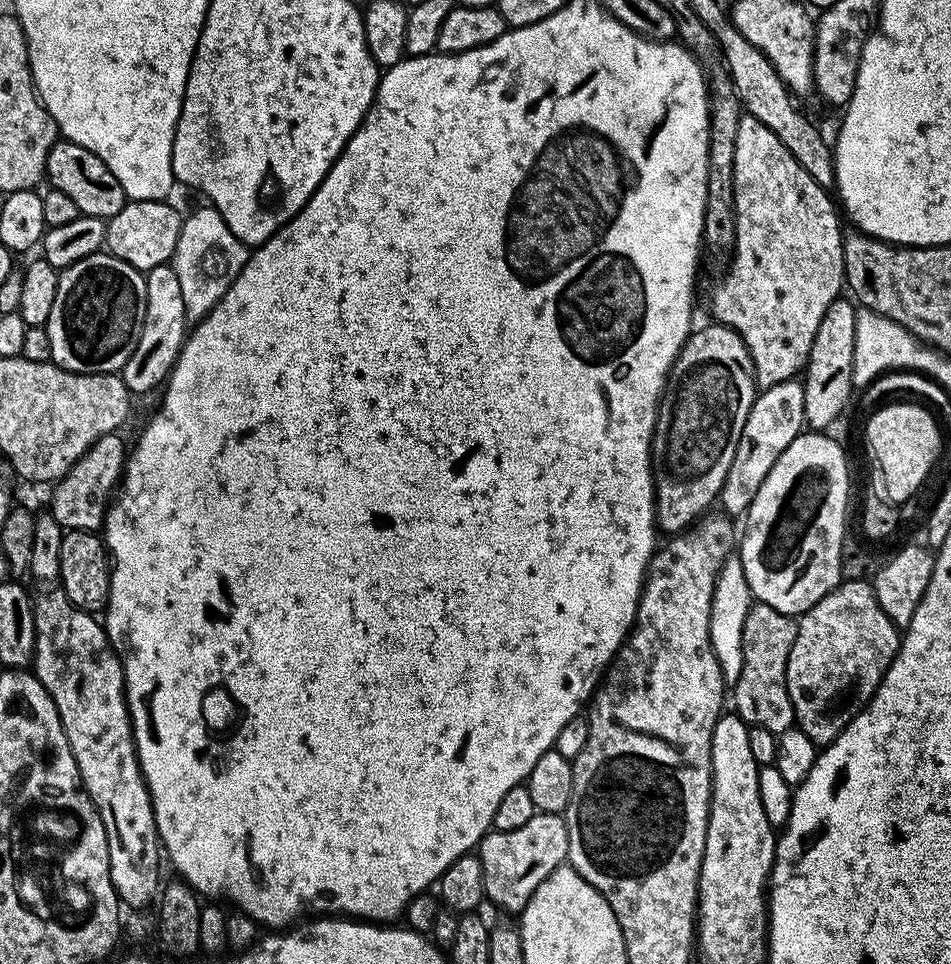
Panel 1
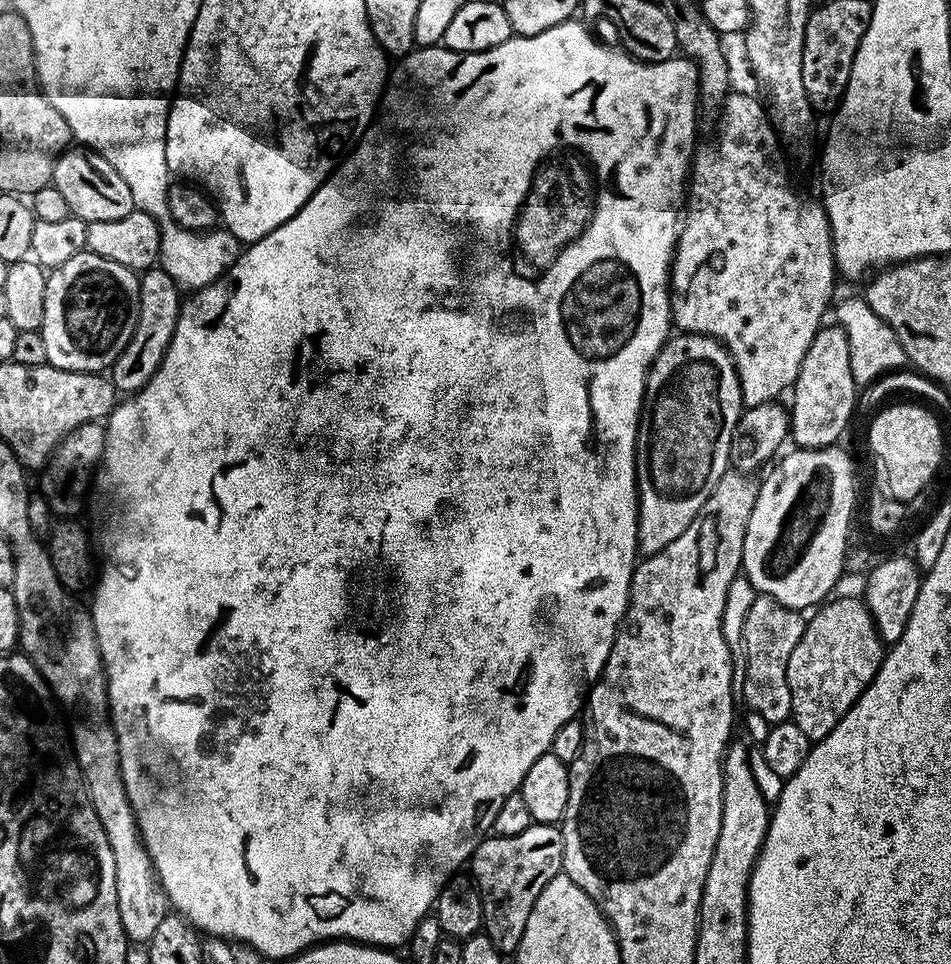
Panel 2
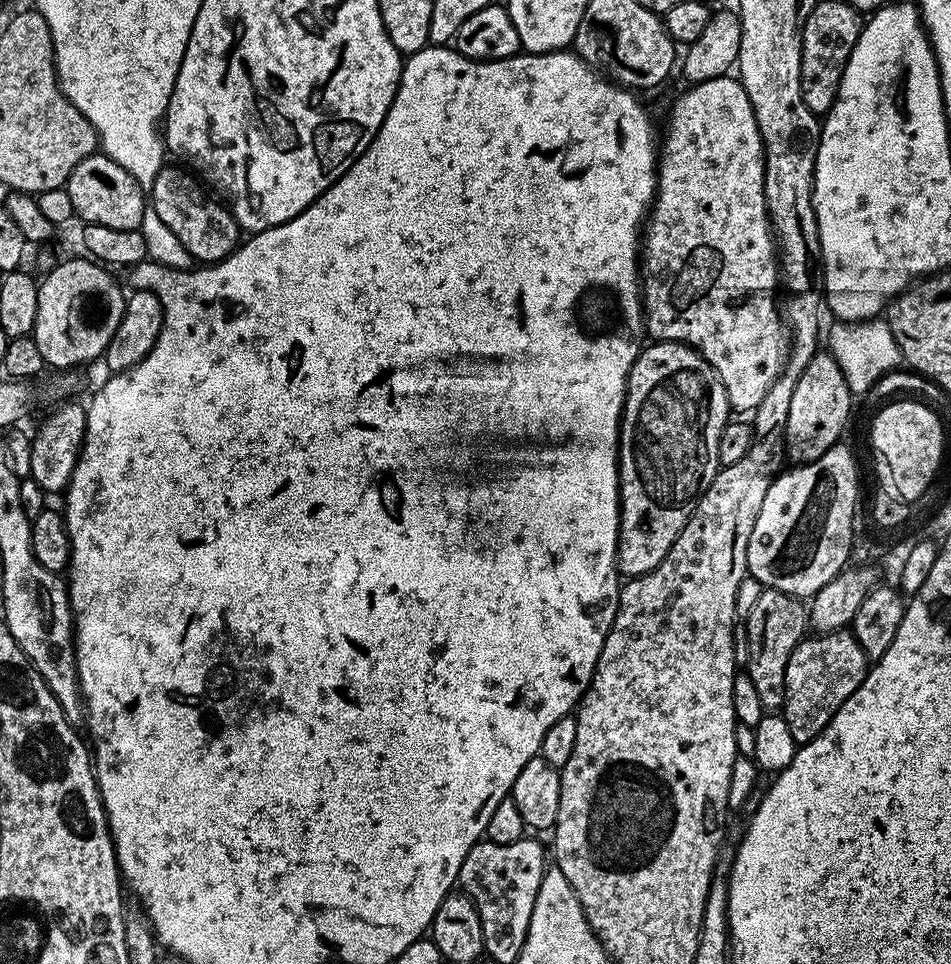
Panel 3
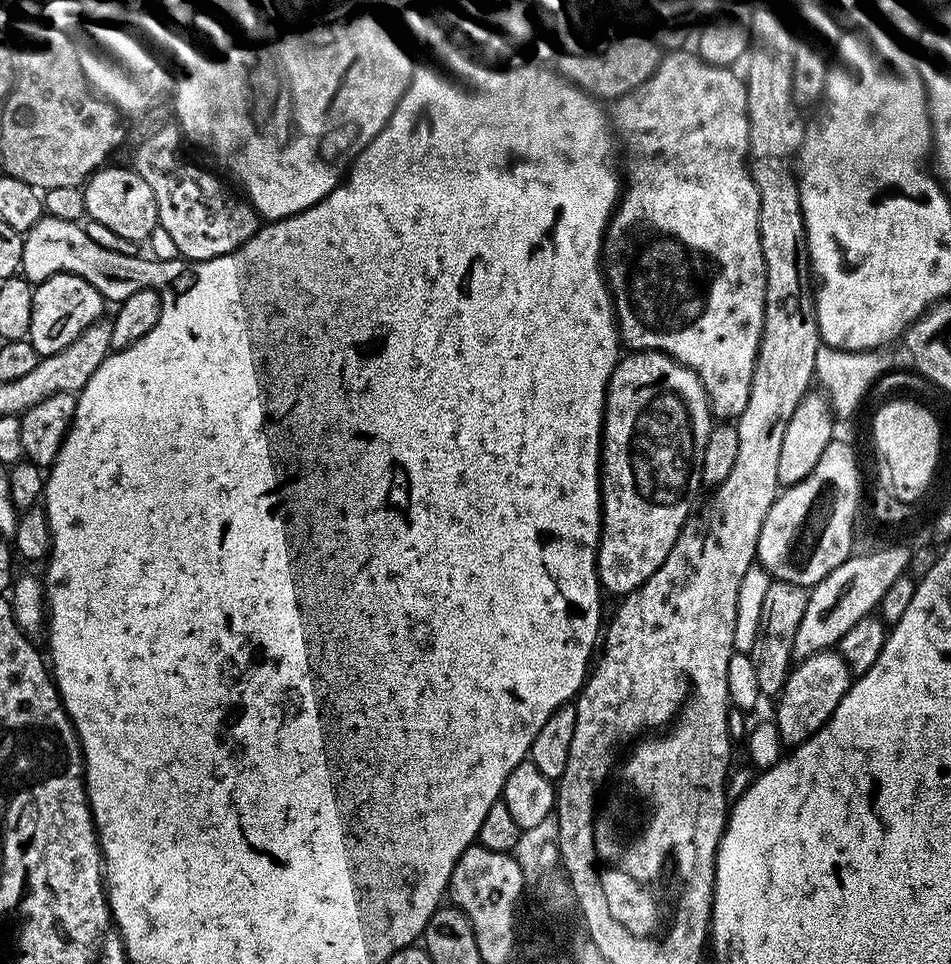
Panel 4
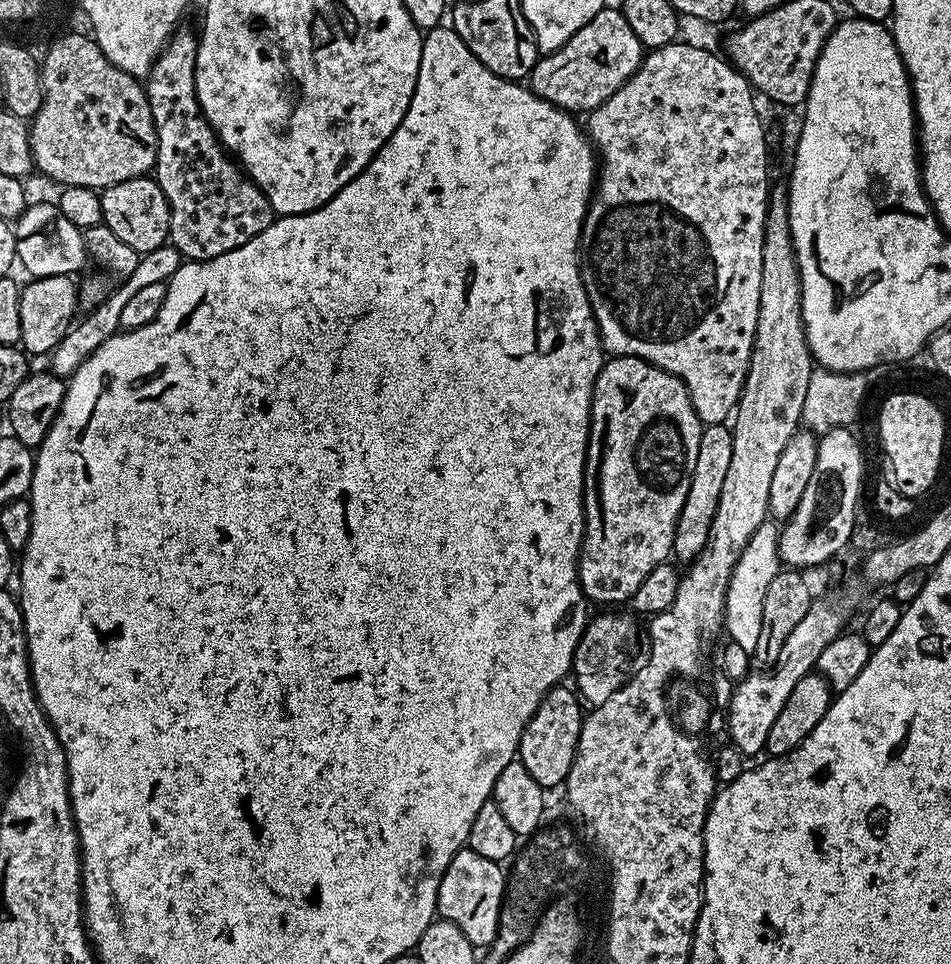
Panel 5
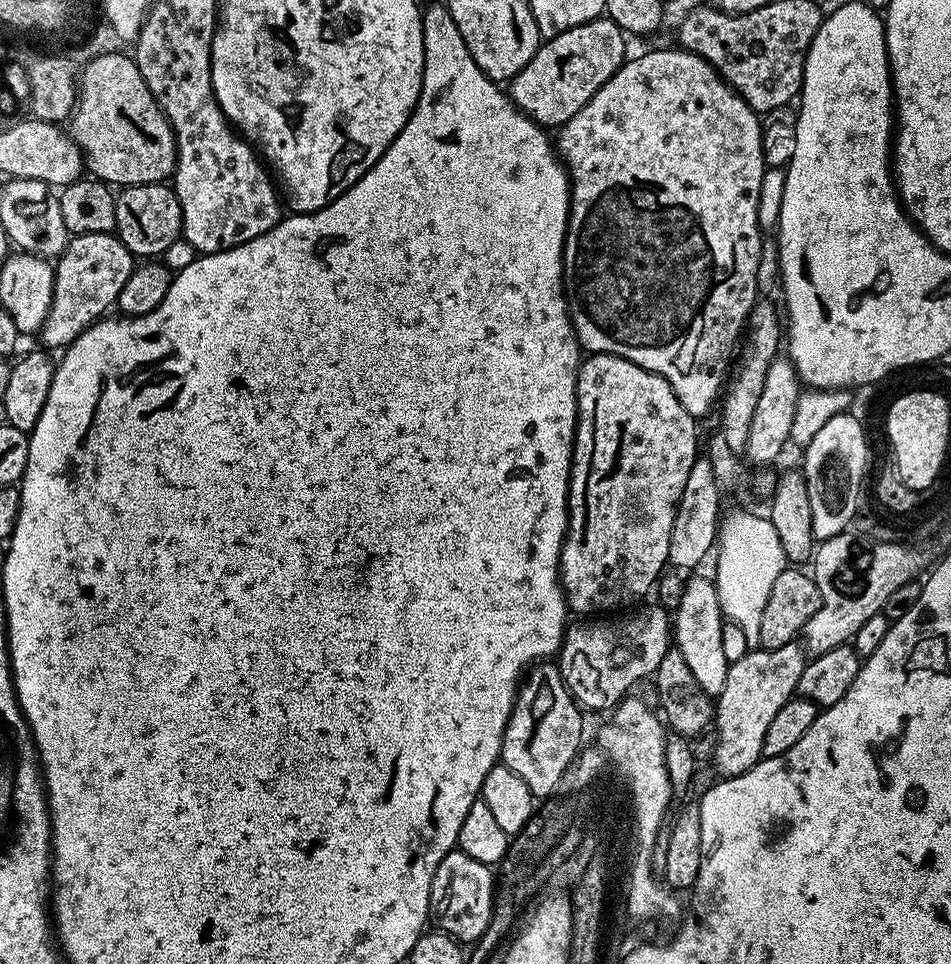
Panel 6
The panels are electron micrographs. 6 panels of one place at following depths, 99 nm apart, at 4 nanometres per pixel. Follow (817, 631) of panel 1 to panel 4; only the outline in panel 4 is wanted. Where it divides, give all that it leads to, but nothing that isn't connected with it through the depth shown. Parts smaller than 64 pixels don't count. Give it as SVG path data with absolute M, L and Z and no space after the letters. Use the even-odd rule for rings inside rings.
M839 651L815 652L799 661L788 673L788 681L784 683L784 689L775 701L777 704L774 721L782 744L795 746L809 740L827 722L830 714L834 714L838 702L842 702L853 679L852 671L840 657Z

